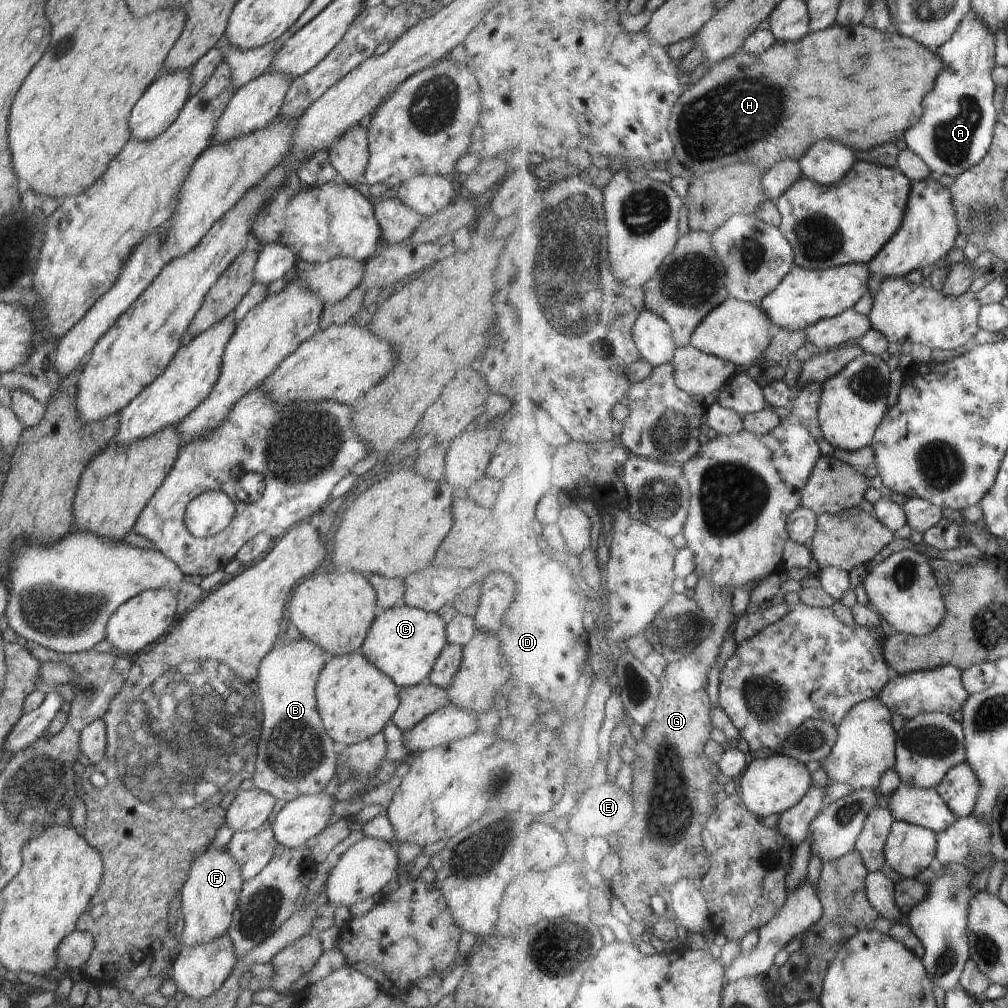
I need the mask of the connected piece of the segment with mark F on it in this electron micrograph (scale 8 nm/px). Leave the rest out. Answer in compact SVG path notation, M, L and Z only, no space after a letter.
M212 844L206 846L206 850L200 852L188 868L188 878L181 890L181 923L177 934L184 947L192 948L196 944L206 944L210 940L222 938L232 924L244 880L228 848L216 848Z

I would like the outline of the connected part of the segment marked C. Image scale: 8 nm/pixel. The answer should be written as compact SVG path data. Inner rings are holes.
M404 604L379 611L361 649L368 662L404 690L428 681L434 663L446 643L445 623L438 613L429 613Z

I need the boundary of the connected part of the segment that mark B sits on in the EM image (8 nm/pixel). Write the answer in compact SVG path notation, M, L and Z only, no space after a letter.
M300 638L298 640L285 640L285 644L278 647L276 650L270 650L266 656L260 661L258 666L258 694L262 703L262 730L260 731L260 738L258 740L257 748L257 759L253 774L253 786L262 790L262 792L268 792L272 794L275 800L282 800L282 802L288 802L294 800L296 797L304 795L315 795L320 794L328 786L328 782L332 780L332 776L338 772L337 760L338 760L338 745L328 736L326 730L324 730L322 719L318 714L315 697L315 686L320 676L320 672L323 671L324 665L326 664L324 658L324 648L316 646L312 640L306 640L306 638Z

